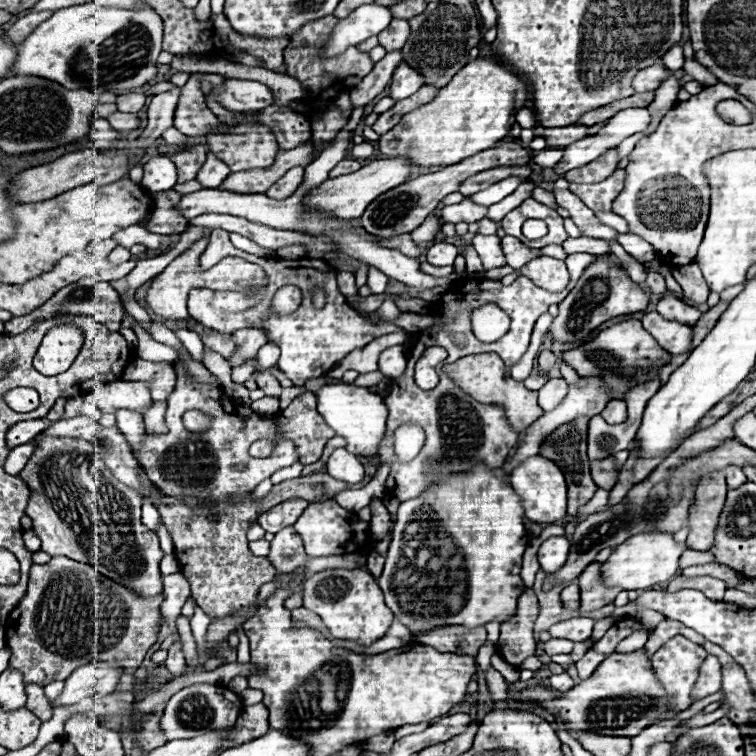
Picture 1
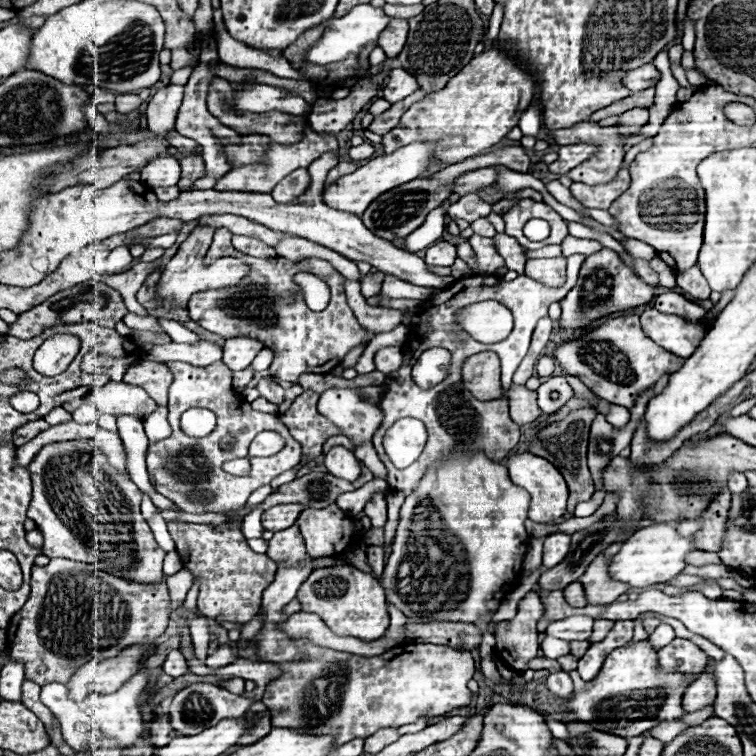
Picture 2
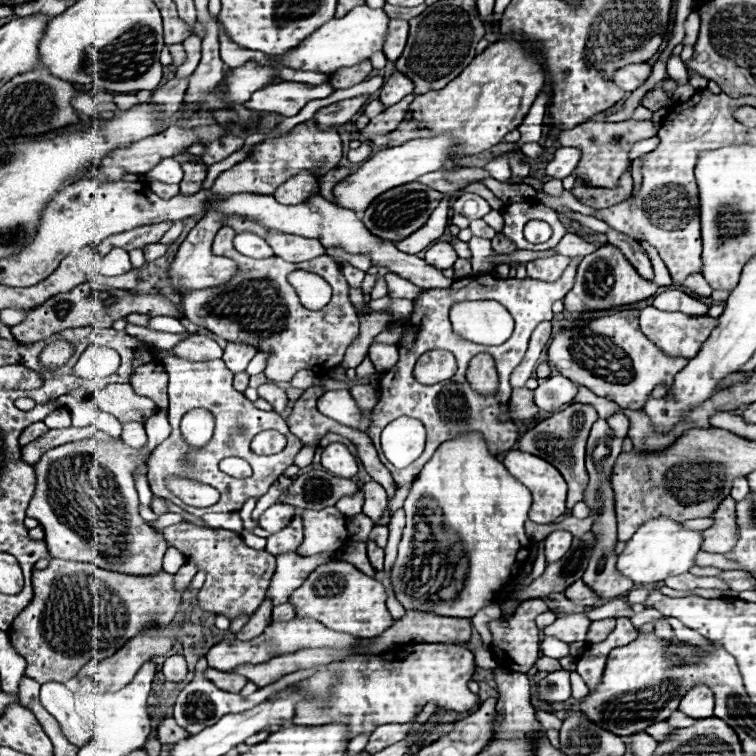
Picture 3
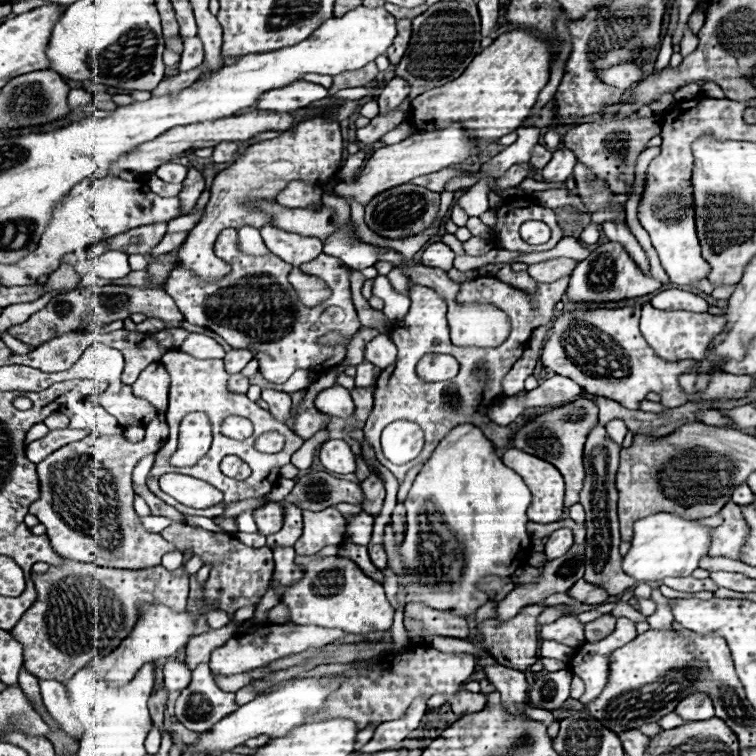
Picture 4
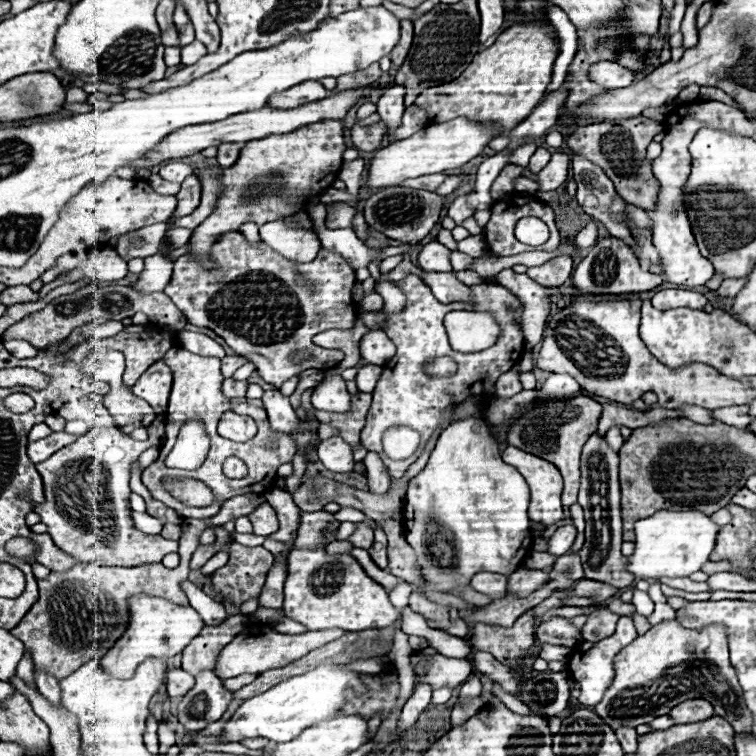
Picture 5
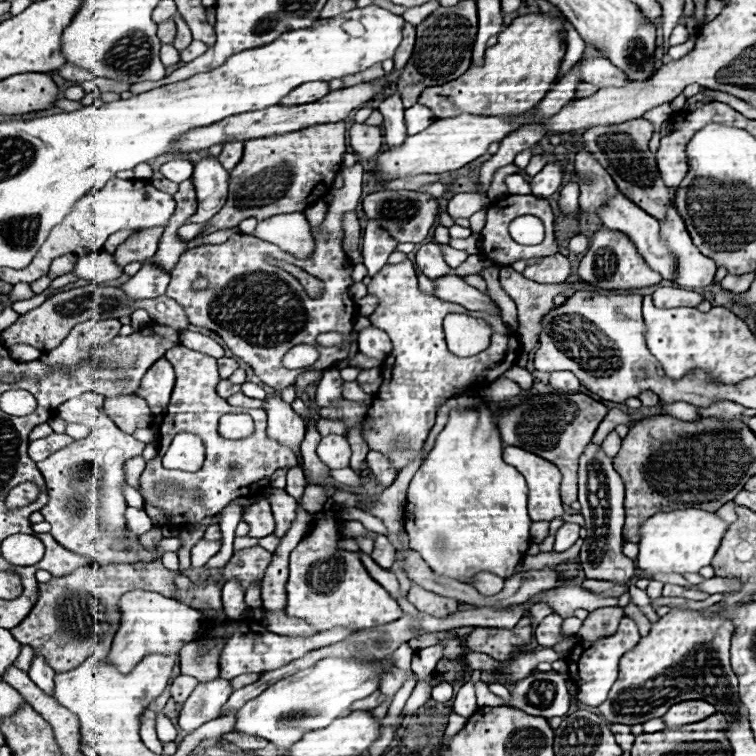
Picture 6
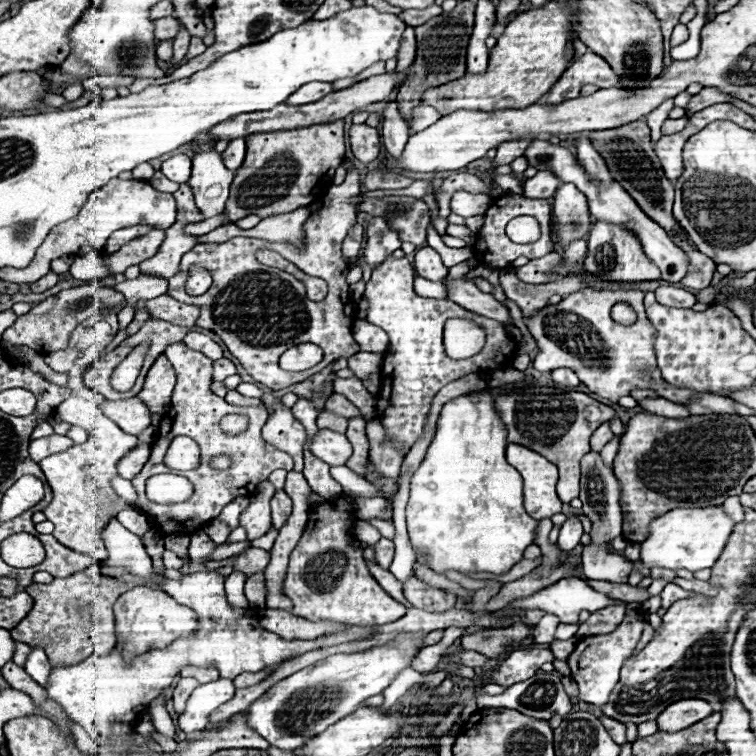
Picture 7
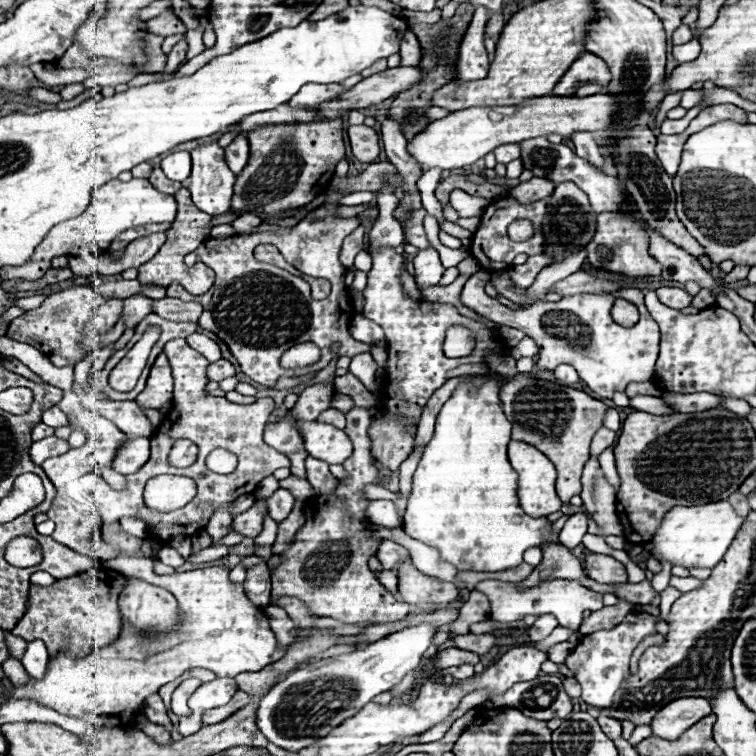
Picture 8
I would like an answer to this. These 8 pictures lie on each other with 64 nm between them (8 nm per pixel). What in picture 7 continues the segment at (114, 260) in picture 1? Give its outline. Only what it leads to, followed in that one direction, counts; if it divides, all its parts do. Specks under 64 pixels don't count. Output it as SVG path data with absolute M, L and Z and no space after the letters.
M100 256L98 258L74 258L70 266L70 274L76 280L98 280L98 278L110 276L108 266L104 264Z

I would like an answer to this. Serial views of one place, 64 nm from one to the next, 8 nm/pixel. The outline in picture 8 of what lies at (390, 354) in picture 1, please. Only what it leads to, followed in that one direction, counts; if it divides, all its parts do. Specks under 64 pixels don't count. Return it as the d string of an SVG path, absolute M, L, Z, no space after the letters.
M356 314L352 318L350 334L352 334L352 338L356 338L360 342L366 342L370 346L374 346L376 340L384 338L384 330L378 324L374 324L372 320L368 320L366 316L362 316L362 314Z

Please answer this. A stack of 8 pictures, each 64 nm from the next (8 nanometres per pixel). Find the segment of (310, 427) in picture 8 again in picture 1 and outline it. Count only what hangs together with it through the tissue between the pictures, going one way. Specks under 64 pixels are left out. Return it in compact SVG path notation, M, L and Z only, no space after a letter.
M336 448L326 462L326 472L336 480L356 484L364 476L364 464L346 448Z

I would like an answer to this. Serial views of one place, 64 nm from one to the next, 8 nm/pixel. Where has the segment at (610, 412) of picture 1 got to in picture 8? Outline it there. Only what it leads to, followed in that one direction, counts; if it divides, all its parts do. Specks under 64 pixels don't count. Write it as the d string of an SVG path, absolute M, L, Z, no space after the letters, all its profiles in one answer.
M614 446L606 448L606 450L598 456L598 462L600 462L600 468L602 468L602 472L604 472L604 478L618 490L618 486L620 486L620 476L618 476L616 466L614 466L614 454L612 454L612 448L614 448Z

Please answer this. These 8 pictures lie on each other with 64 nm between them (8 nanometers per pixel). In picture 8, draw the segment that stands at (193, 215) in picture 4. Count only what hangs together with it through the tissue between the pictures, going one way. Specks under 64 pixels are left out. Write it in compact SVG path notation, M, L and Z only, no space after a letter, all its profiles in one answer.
M212 142L212 144L206 144L206 146L194 148L190 154L192 154L192 174L188 176L188 180L182 182L182 186L190 190L192 202L196 204L198 210L202 210L210 216L218 216L218 214L228 212L232 196L234 196L236 174L226 164L224 148L220 148L218 142Z

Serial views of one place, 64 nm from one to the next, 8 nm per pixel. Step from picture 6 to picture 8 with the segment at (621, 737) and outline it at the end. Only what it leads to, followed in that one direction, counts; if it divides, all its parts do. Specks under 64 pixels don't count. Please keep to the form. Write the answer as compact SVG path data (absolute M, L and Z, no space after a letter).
M598 716L598 724L602 726L602 730L604 730L604 734L608 736L608 738L618 738L620 734L622 734L622 726L620 726L620 720L612 720L612 718L608 718L608 716Z

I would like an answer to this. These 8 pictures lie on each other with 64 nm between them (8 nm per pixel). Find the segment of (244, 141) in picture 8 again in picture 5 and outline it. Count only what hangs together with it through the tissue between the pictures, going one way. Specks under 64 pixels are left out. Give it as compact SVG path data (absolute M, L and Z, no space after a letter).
M222 143L218 146L217 162L222 168L230 168L238 160L241 146L238 143Z

